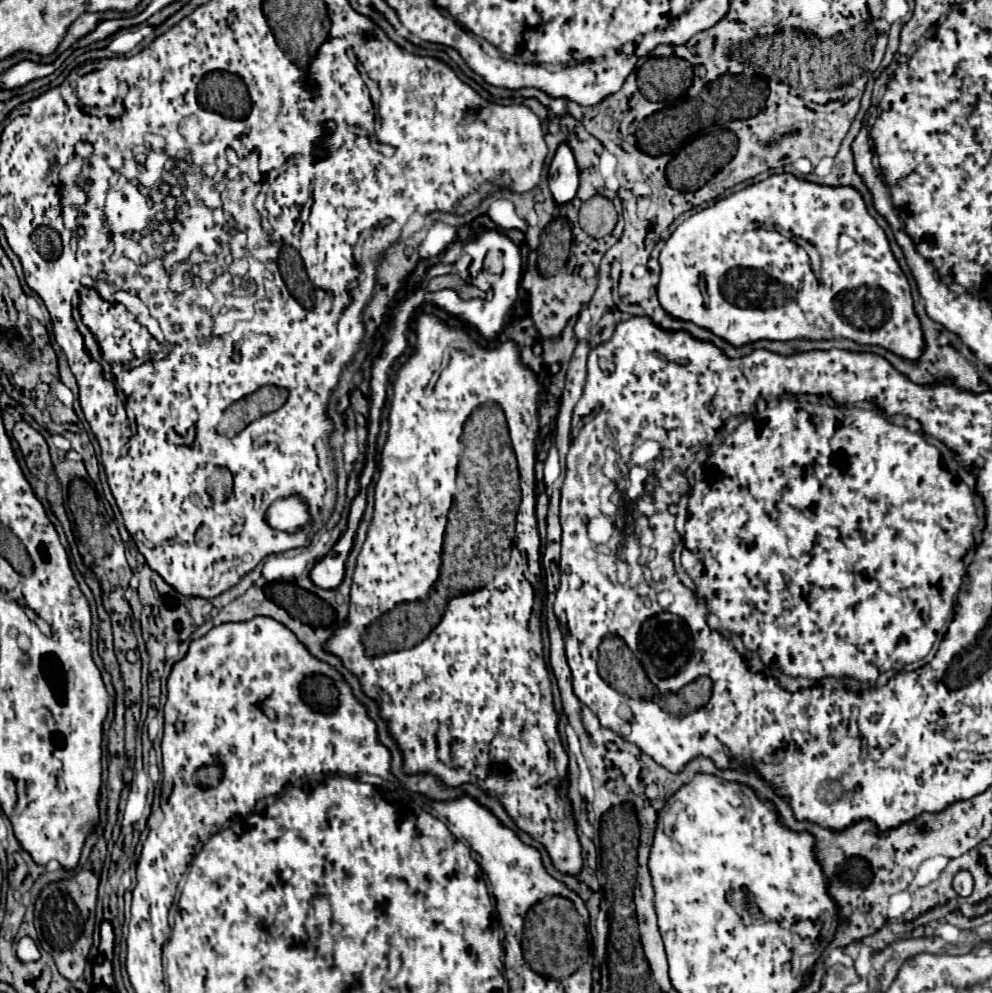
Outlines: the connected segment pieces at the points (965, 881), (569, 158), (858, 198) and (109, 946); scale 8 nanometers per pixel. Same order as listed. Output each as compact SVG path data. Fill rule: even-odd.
M960 871L954 877L954 883L952 885L954 885L954 889L956 889L958 895L962 895L962 897L970 895L972 893L972 877L970 877L970 873L968 871Z
M560 145L556 151L556 157L550 165L548 173L550 191L556 201L556 205L566 205L576 197L578 191L578 167L574 161L574 155L568 145Z
M790 173L770 175L680 223L660 251L660 267L658 301L662 309L678 321L692 321L708 329L732 347L742 347L760 339L832 339L834 335L858 345L880 345L912 363L920 361L926 347L908 279L890 251L886 233L868 213L862 195L854 187L818 185ZM836 233L850 235L856 247L838 257ZM808 243L820 253L822 283L816 283L810 269L810 259L804 249ZM820 315L828 323L826 331L814 327L814 319Z
M106 920L100 925L100 944L98 950L105 960L112 962L114 957L114 932L112 924Z

